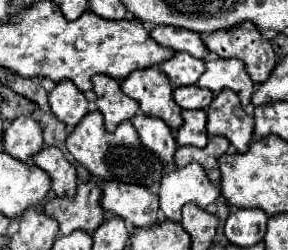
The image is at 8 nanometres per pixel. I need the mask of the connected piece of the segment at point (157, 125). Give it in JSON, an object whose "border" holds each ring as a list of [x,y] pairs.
{"border":[[[138,112],[132,118],[132,124],[142,140],[142,144],[156,152],[156,156],[160,156],[160,160],[164,160],[166,166],[170,166],[174,162],[174,152],[176,152],[176,140],[172,136],[172,130],[166,126],[164,120],[154,118],[154,116],[146,116],[142,112]]]}

